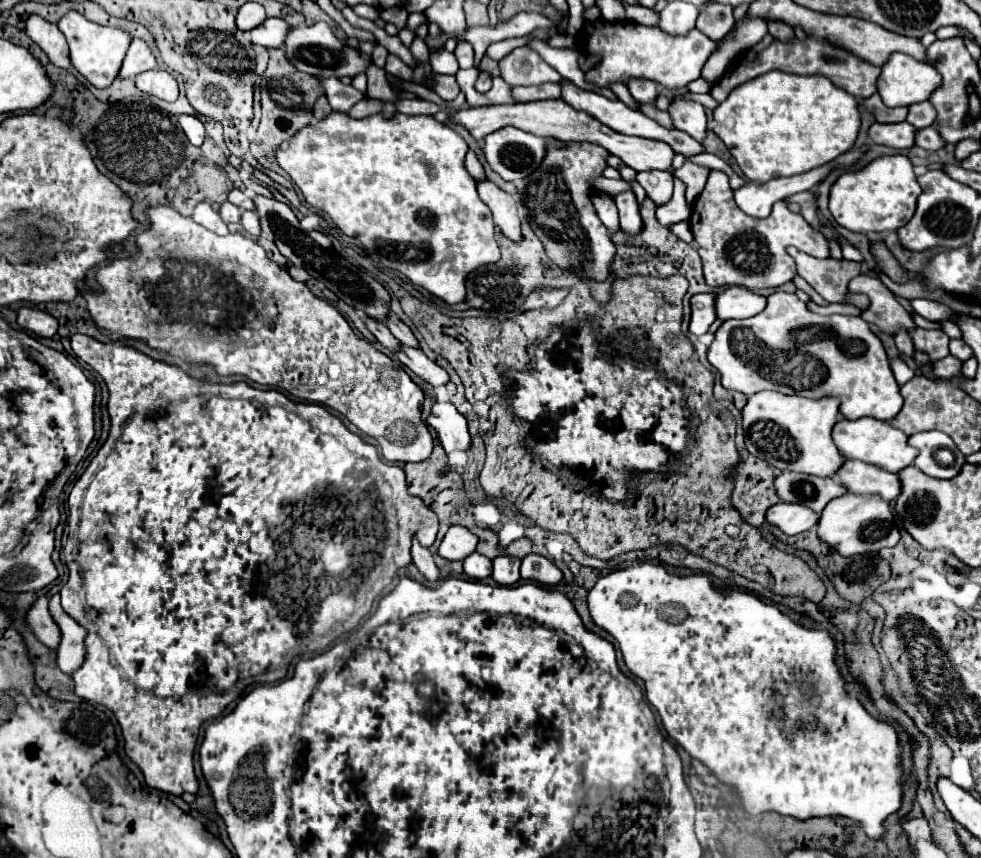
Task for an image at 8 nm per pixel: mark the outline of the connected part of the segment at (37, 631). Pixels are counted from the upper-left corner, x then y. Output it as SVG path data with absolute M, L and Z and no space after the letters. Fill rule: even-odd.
M40 596L32 608L26 612L26 624L34 632L34 636L48 648L56 648L60 642L60 632L58 626L54 624L50 612L48 612L48 598Z

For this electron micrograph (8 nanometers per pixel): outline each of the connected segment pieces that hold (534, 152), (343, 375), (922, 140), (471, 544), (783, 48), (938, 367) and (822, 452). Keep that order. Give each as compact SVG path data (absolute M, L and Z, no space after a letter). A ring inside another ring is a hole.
M506 126L484 138L488 164L504 180L520 180L532 174L546 152L546 140L530 132Z
M166 206L150 208L148 216L152 228L136 238L142 256L134 260L114 260L100 268L98 282L102 284L102 292L88 292L82 288L82 296L98 328L110 338L140 338L152 348L172 352L188 362L208 362L220 376L242 374L256 384L282 388L300 400L328 406L350 420L350 429L376 446L381 452L379 457L386 462L422 462L430 458L434 442L428 426L422 422L422 390L402 368L394 366L388 354L378 352L370 342L358 338L334 306L316 298L306 284L292 280L268 260L264 250L250 238L238 236L238 240L230 242L244 244L244 262L240 262L240 256L234 252L232 274L218 268L216 260L204 256L200 246L206 244L206 228L192 218L184 218L174 208ZM270 324L272 336L256 336L258 330L266 330Z
M918 128L914 142L916 142L916 146L926 148L926 150L938 150L944 146L944 140L936 132L936 128Z
M452 526L440 548L438 548L438 554L446 560L464 560L464 556L472 554L478 546L478 536L474 536L468 528L464 526Z
M806 38L806 40L794 40L794 42L780 42L780 40L774 40L766 50L762 52L754 52L754 50L748 50L746 54L742 54L738 58L736 64L732 64L726 74L722 76L720 82L716 82L710 90L710 96L718 102L722 102L732 88L736 88L738 84L746 82L746 80L752 80L760 74L766 74L770 70L784 70L784 72L790 72L790 74L800 74L800 76L826 76L830 78L834 84L838 84L840 88L844 88L846 92L854 94L856 98L866 98L870 94L876 92L876 78L878 78L878 68L876 66L870 66L870 64L864 64L862 60L858 60L856 56L848 54L846 50L840 50L840 48L834 48L826 42L820 42L820 40L814 40L814 38Z
M948 354L946 358L942 358L938 362L932 362L932 378L934 376L952 378L952 376L958 376L960 372L962 372L962 360L958 360L952 354Z
M756 392L742 408L744 444L752 456L766 460L766 464L778 470L794 470L826 478L832 476L844 462L830 436L838 418L840 412L836 398L810 400L780 392Z

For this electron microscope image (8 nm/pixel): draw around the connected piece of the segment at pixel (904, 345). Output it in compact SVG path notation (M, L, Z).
M900 330L900 332L894 336L894 342L896 342L898 352L900 352L902 356L908 356L908 358L914 356L914 346L912 346L912 340L910 340L910 336L908 336L906 330Z

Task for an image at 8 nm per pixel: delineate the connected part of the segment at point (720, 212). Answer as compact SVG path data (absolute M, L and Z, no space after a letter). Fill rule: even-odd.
M712 170L708 182L692 206L690 228L698 254L704 264L704 280L708 286L744 286L748 290L776 288L790 282L796 274L796 264L788 256L786 246L798 246L816 258L830 256L826 238L816 232L802 214L792 214L784 202L776 202L770 216L754 220L746 216L732 198L732 188L724 172Z

